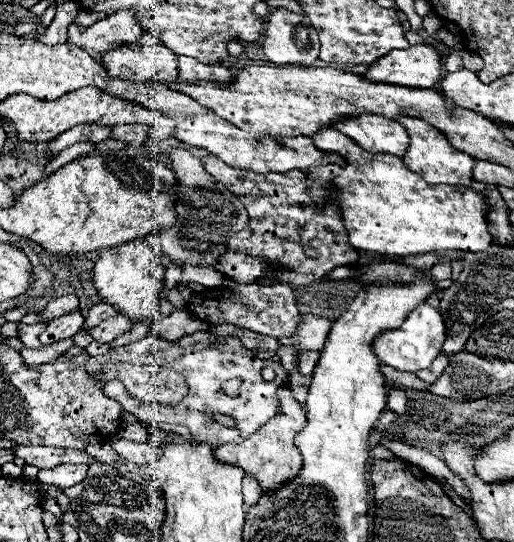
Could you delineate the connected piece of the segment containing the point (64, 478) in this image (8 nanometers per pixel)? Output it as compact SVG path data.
M58 464L50 470L40 470L38 480L40 484L56 484L60 488L74 486L86 478L86 464Z

